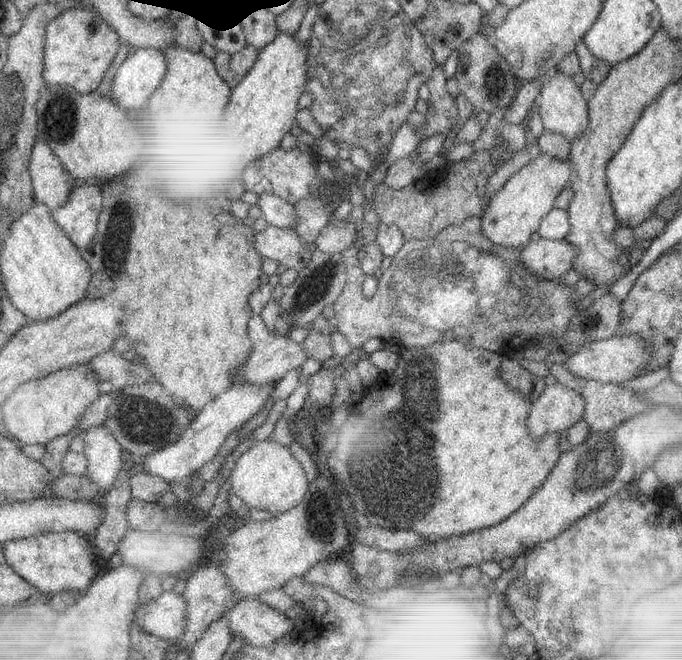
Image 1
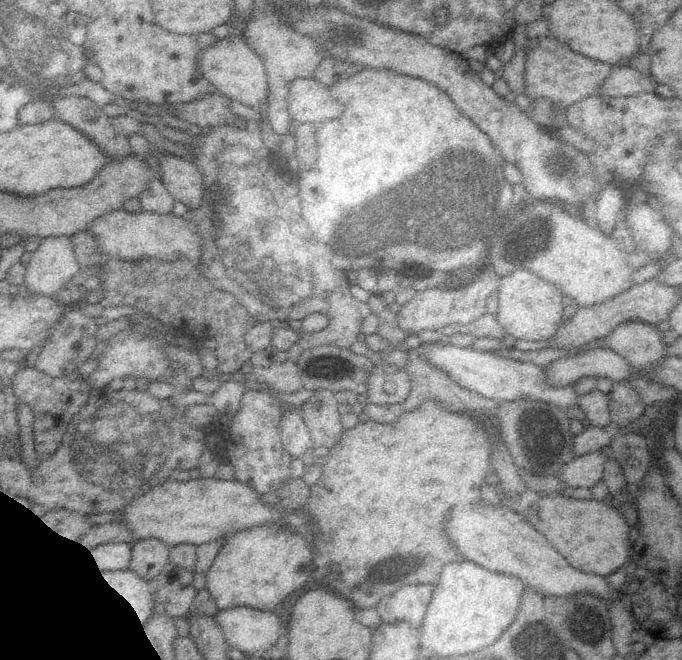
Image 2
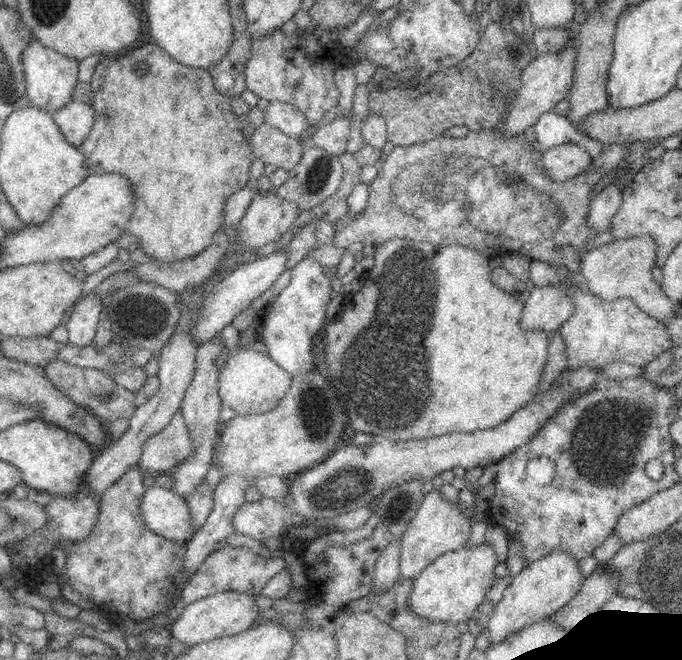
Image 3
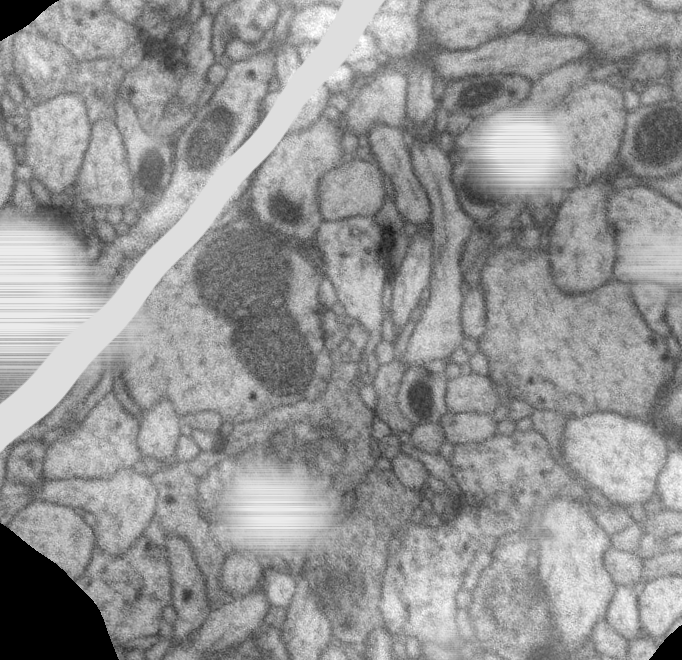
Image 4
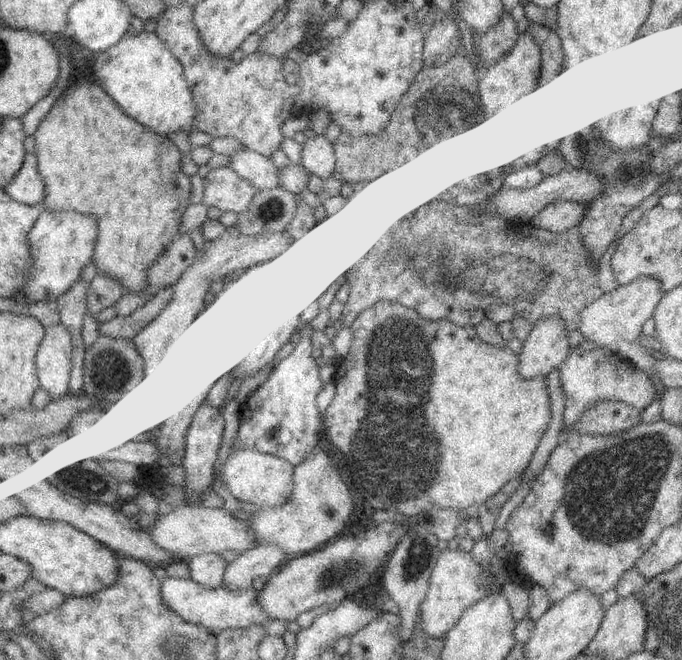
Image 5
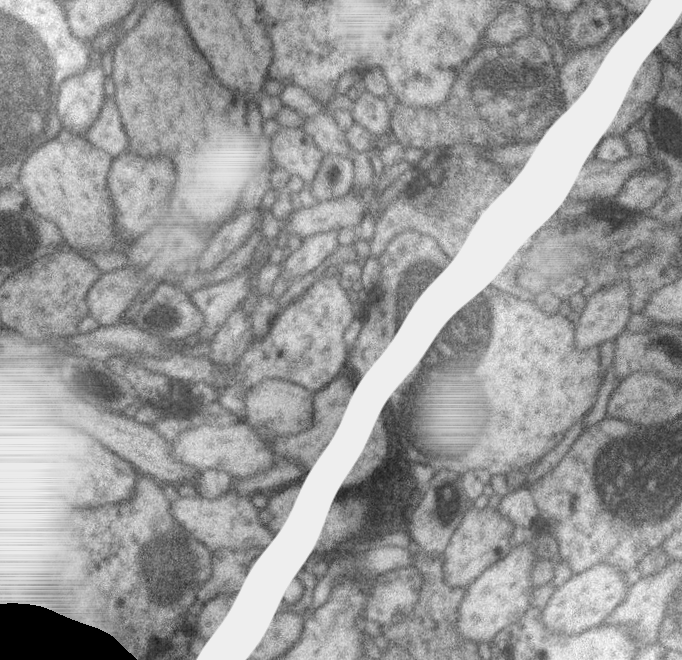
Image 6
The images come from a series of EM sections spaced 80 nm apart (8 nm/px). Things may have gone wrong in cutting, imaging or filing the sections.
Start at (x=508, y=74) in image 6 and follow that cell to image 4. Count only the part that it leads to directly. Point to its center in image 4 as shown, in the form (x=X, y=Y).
(x=345, y=572)

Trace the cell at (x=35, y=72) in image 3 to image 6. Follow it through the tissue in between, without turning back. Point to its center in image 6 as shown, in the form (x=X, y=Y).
(x=81, y=100)

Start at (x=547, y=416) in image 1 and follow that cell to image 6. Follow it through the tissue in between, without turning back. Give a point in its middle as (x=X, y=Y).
(x=606, y=313)

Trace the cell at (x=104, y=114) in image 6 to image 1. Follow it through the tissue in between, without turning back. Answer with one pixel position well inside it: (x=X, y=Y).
(x=80, y=219)

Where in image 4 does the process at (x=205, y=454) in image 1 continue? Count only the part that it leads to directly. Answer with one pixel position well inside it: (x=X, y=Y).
(x=411, y=279)

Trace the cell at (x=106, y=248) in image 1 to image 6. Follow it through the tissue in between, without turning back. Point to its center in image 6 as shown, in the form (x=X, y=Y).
(x=168, y=96)

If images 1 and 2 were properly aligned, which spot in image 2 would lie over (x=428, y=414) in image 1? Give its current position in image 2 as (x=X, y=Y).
(x=389, y=210)

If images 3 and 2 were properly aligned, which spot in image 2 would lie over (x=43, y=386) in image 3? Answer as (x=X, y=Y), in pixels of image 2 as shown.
(x=651, y=471)

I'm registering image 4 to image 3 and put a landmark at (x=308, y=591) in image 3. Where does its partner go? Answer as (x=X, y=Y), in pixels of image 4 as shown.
(x=176, y=42)

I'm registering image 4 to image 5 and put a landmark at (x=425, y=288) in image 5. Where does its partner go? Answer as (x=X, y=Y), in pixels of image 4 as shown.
(x=289, y=431)

